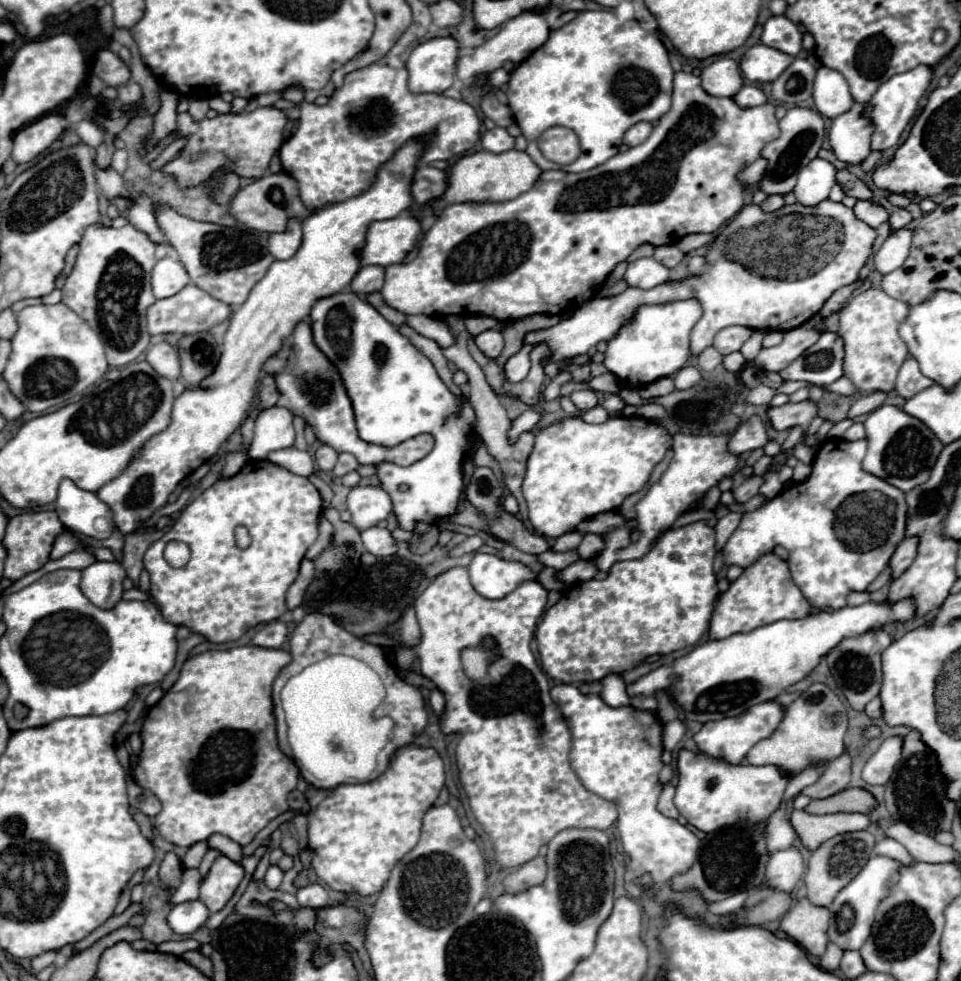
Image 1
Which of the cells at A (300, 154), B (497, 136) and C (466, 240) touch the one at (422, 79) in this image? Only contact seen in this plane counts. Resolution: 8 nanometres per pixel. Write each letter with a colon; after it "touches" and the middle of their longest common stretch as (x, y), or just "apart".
A: touches (417, 92)
B: apart
C: apart

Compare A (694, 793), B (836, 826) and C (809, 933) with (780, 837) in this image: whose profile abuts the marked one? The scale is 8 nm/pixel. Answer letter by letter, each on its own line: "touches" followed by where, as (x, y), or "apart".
A: touches (773, 812)
B: touches (793, 827)
C: apart

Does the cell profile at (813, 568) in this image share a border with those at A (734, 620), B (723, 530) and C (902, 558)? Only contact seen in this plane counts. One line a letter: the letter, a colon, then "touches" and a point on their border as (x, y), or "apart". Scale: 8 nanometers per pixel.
A: touches (798, 586)
B: touches (732, 533)
C: touches (894, 549)

